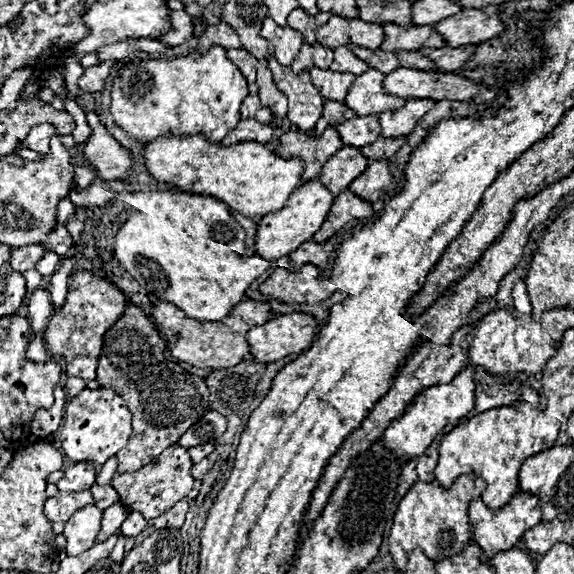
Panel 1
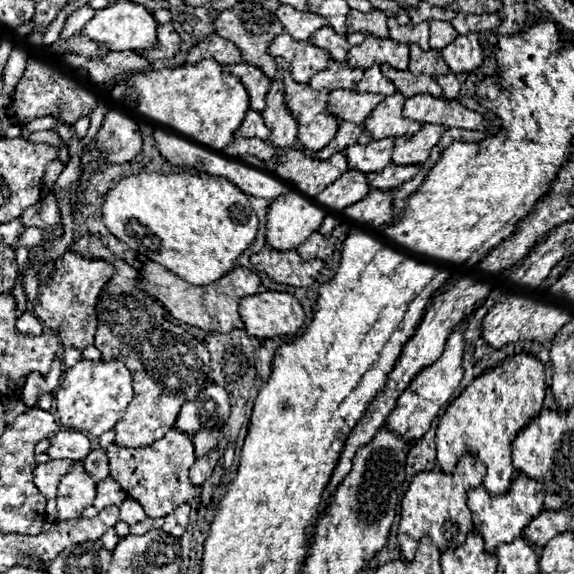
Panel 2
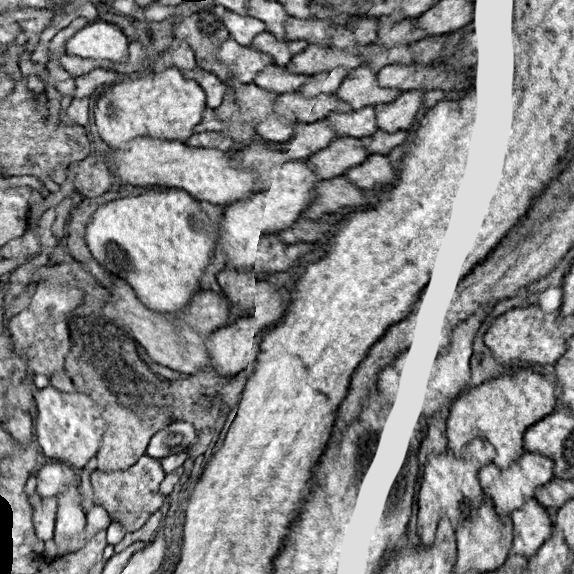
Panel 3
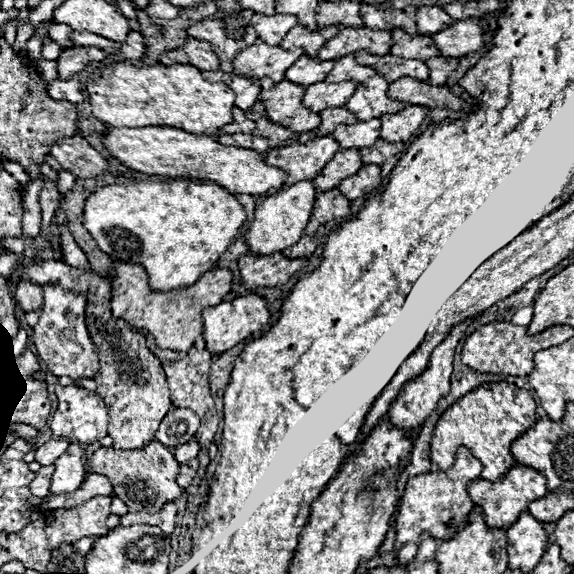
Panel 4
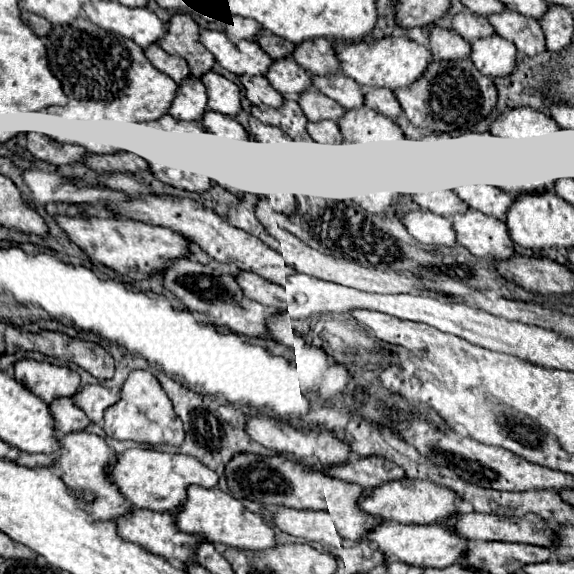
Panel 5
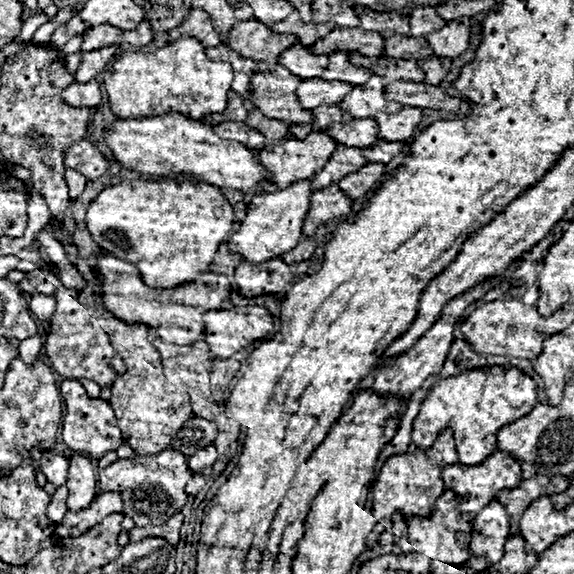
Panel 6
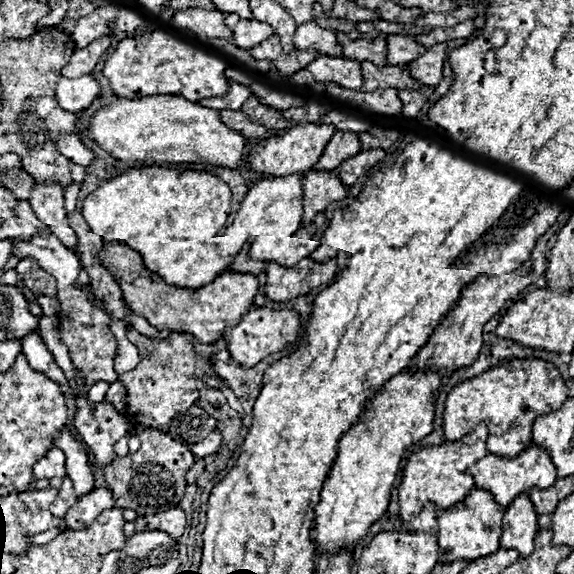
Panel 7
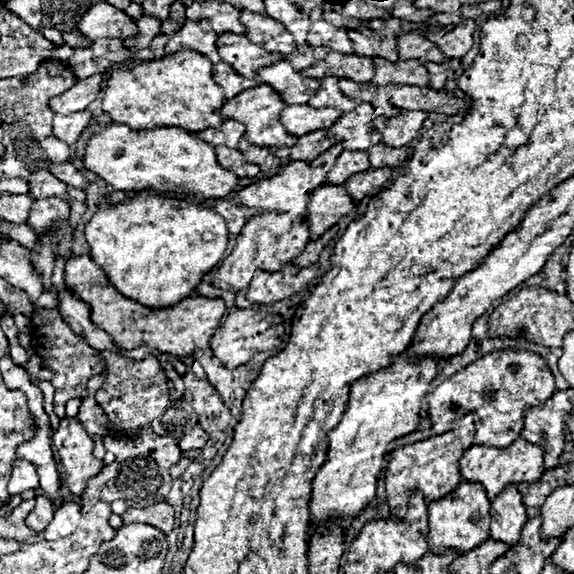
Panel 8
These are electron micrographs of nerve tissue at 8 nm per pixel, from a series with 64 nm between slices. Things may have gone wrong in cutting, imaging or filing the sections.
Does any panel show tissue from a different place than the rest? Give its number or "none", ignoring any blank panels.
5

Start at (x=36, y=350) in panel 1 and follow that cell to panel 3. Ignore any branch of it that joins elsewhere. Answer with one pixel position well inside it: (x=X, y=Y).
(x=0, y=349)

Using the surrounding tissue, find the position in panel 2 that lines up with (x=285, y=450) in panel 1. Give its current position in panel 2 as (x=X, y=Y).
(x=292, y=448)

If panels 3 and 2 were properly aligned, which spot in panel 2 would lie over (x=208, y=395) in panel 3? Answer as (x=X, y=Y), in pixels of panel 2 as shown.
(x=236, y=355)

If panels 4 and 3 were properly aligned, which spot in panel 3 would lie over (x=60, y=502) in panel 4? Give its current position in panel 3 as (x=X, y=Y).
(x=64, y=545)

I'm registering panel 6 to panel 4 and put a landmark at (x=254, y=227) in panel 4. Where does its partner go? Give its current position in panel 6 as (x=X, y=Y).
(x=249, y=229)

